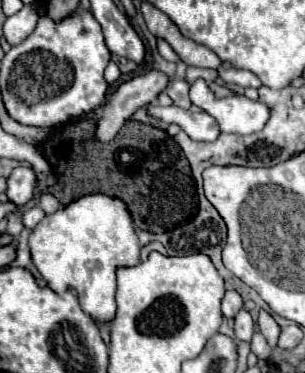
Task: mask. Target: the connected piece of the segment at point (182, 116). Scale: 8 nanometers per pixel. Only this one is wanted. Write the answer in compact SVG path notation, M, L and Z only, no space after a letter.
M155 104L151 106L151 114L155 114L155 118L161 118L167 124L173 124L173 122L179 124L181 130L197 142L215 142L221 134L217 120L207 112L189 112L179 106L163 108Z

